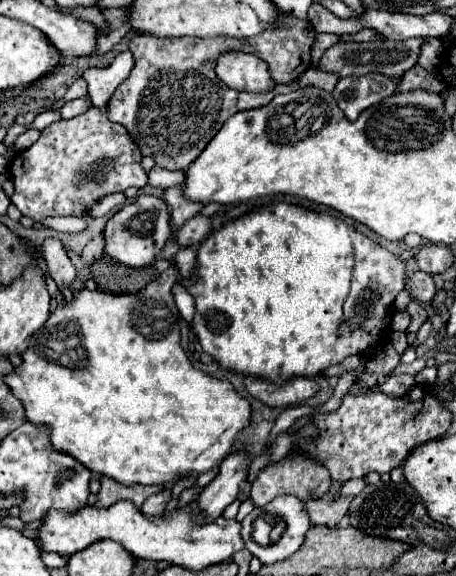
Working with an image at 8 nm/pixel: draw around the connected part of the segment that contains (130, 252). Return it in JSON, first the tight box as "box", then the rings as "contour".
{"box":[104,195,170,267],"contour":[[[140,195],[134,203],[124,205],[118,213],[114,213],[104,229],[106,247],[104,251],[118,263],[128,267],[146,267],[152,265],[156,253],[166,245],[170,239],[170,211],[164,199],[154,195]]]}

